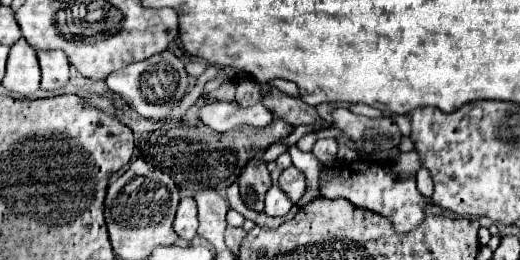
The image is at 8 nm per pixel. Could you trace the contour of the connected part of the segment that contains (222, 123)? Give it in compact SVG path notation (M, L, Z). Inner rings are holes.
M213 101L199 109L199 119L213 131L231 131L243 125L267 127L273 117L263 105L241 107L235 101Z

